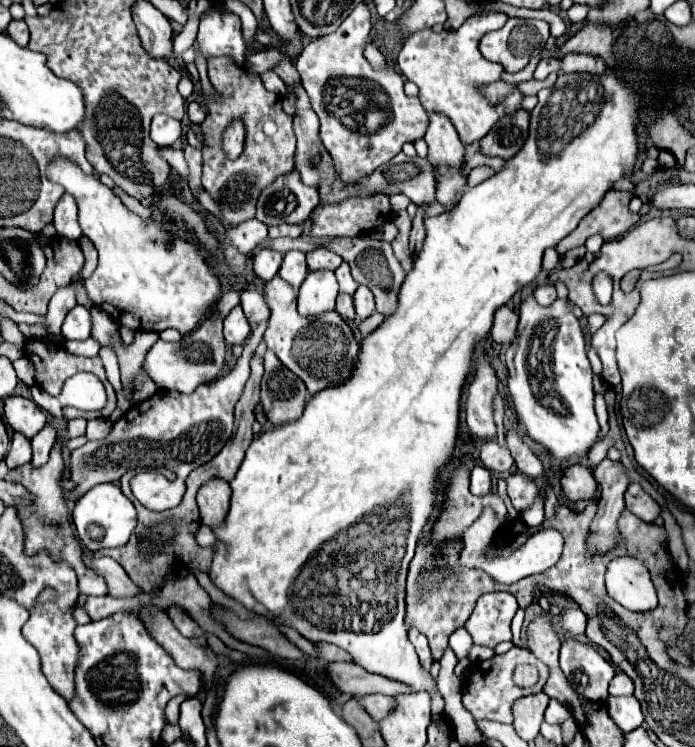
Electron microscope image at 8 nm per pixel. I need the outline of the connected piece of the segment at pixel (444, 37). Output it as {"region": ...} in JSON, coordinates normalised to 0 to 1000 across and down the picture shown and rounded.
{"region":[[[698,17],[698,20],[681,20],[666,31],[666,39],[658,41],[635,41],[626,44],[623,39],[606,39],[594,44],[583,58],[580,66],[571,74],[571,90],[586,103],[586,108],[594,108],[603,116],[603,133],[614,149],[629,149],[643,154],[663,189],[669,194],[695,186],[704,173],[715,165],[718,157],[729,154],[729,149],[738,149],[744,143],[747,124],[738,122],[732,130],[727,130],[721,138],[709,141],[692,119],[704,111],[712,111],[712,106],[721,106],[724,87],[701,82],[689,68],[689,52],[712,39],[721,39],[732,23],[727,17]]]}

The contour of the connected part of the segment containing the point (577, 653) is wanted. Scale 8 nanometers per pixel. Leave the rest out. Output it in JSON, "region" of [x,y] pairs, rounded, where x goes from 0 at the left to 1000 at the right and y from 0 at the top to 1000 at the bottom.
{"region":[[[816,855],[807,863],[804,885],[816,912],[822,914],[822,920],[827,920],[830,930],[850,936],[850,941],[871,938],[876,933],[873,920],[885,906],[885,896],[853,866],[830,855]]]}

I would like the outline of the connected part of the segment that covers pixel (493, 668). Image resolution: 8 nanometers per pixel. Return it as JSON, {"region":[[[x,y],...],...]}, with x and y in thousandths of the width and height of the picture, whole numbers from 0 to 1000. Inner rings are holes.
{"region":[[[738,866],[732,869],[727,877],[712,877],[704,885],[692,885],[689,896],[686,888],[683,893],[678,893],[678,906],[672,912],[672,917],[666,920],[666,944],[681,954],[683,963],[706,963],[706,965],[718,965],[718,968],[729,968],[735,971],[738,963],[738,938],[747,933],[755,933],[761,928],[773,928],[781,922],[787,912],[787,893],[781,893],[781,888],[761,871],[761,869],[750,869],[750,866]],[[741,890],[776,890],[776,914],[767,920],[744,920],[738,914],[738,896]]]}

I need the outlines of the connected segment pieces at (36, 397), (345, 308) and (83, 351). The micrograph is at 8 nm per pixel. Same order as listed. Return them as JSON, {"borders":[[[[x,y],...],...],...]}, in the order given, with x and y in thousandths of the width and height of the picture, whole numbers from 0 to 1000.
{"borders":[[[[47,518],[47,521],[45,521],[45,529],[47,529],[47,537],[50,537],[62,550],[68,550],[71,556],[76,556],[76,558],[82,558],[82,561],[91,561],[88,539],[85,539],[82,531],[73,531],[71,526],[65,526],[65,523],[56,521],[56,518]]],[[[488,392],[485,398],[485,411],[482,416],[494,424],[494,427],[511,427],[511,411],[508,411],[508,398],[505,395],[494,395]]],[[[128,451],[122,456],[94,456],[94,467],[99,467],[105,475],[122,475],[122,478],[134,478],[142,473],[145,462]]]]}

